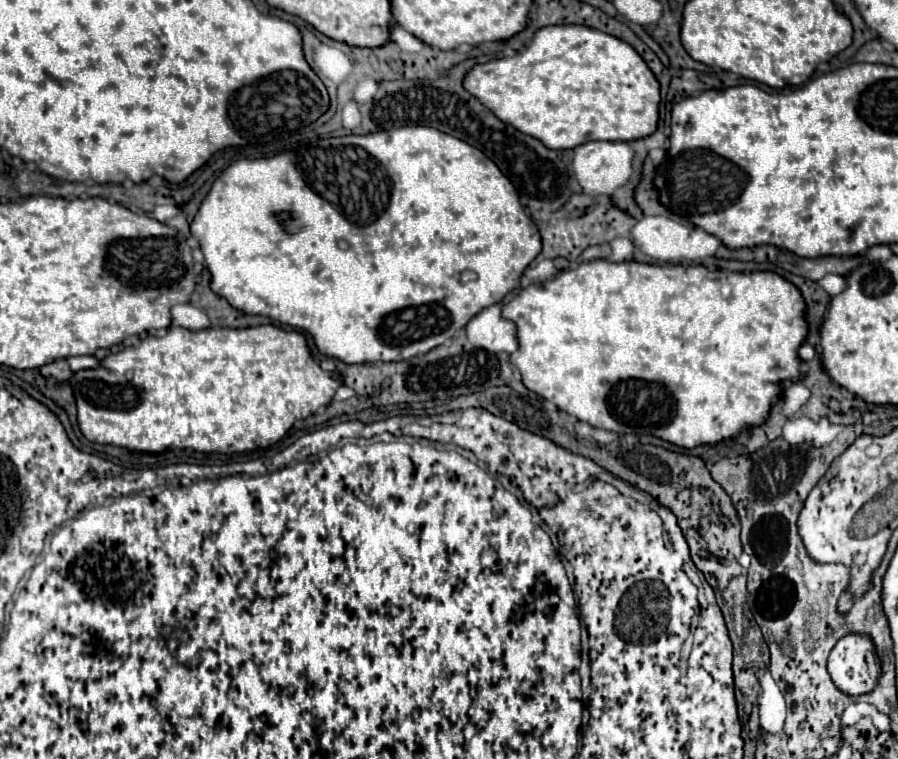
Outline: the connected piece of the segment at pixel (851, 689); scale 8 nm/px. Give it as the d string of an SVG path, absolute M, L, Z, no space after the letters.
M853 633L849 637L849 659L841 659L840 639L829 654L827 671L833 683L847 695L871 691L881 673L871 639Z

